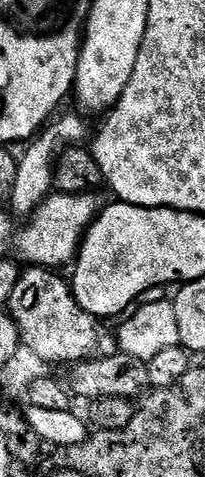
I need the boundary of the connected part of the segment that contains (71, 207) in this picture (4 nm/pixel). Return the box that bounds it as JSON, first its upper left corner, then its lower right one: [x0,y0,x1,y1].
[16,192,102,268]

